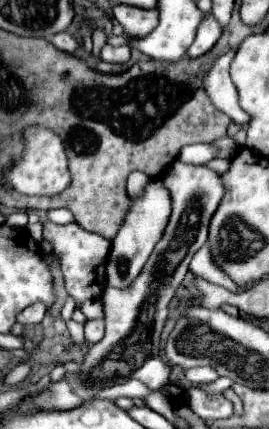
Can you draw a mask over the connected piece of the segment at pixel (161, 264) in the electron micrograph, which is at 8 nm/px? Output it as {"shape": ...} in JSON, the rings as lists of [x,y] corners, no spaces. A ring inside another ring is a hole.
{"shape":[[[176,159],[176,163],[172,163],[172,167],[168,169],[168,175],[164,173],[164,185],[168,187],[168,191],[170,191],[170,195],[172,195],[172,215],[170,215],[170,221],[168,221],[168,225],[166,225],[166,229],[164,229],[162,239],[156,243],[156,249],[154,249],[154,253],[150,255],[148,263],[144,265],[144,269],[140,271],[140,275],[134,279],[132,287],[128,287],[128,291],[116,291],[116,289],[106,291],[106,289],[104,289],[104,293],[102,293],[102,305],[104,305],[104,313],[106,313],[106,317],[104,317],[104,321],[106,321],[106,335],[104,335],[104,339],[102,339],[100,343],[90,345],[88,355],[86,355],[86,361],[82,363],[82,371],[80,371],[80,373],[76,373],[76,375],[66,375],[66,381],[62,379],[60,383],[52,383],[50,391],[46,391],[46,393],[36,395],[34,399],[30,399],[30,401],[28,401],[28,407],[30,407],[30,403],[32,403],[32,405],[36,405],[36,407],[40,407],[40,409],[72,409],[72,407],[82,405],[88,397],[92,397],[92,395],[94,395],[94,393],[98,393],[100,389],[104,389],[104,387],[112,387],[112,385],[116,385],[116,383],[124,383],[126,379],[138,379],[138,381],[142,381],[148,389],[160,389],[160,387],[168,385],[168,381],[170,381],[170,379],[168,379],[168,377],[170,377],[170,367],[160,359],[160,333],[162,333],[162,327],[164,327],[166,317],[168,317],[168,303],[172,301],[172,297],[174,297],[174,293],[176,293],[178,285],[182,283],[184,275],[188,273],[188,263],[190,263],[192,255],[194,255],[194,253],[196,253],[196,251],[206,243],[206,237],[208,237],[208,223],[210,223],[210,217],[214,215],[214,211],[216,211],[216,207],[218,207],[218,203],[220,203],[220,199],[222,199],[222,195],[224,195],[224,185],[222,185],[222,177],[220,177],[220,173],[216,173],[214,169],[210,169],[210,167],[206,167],[206,165],[180,163],[180,159]]]}

